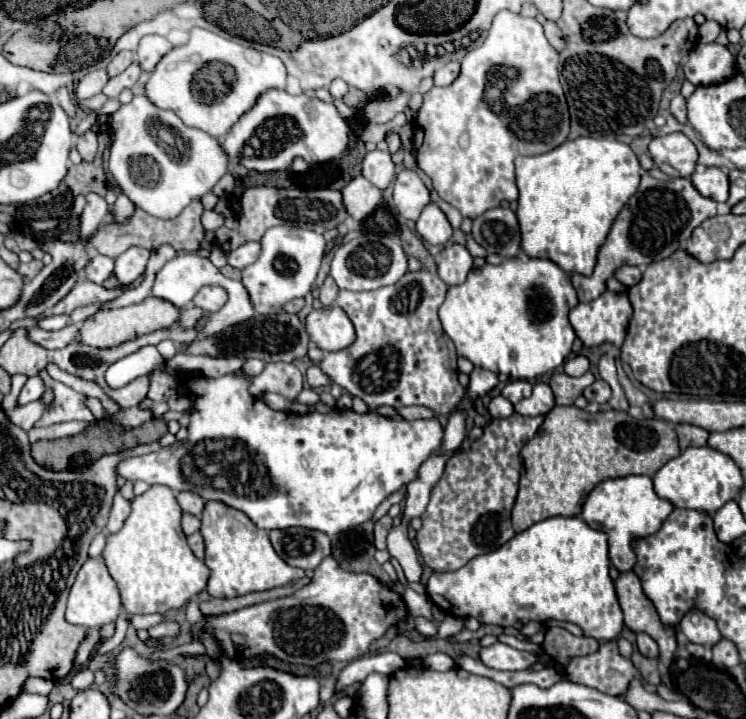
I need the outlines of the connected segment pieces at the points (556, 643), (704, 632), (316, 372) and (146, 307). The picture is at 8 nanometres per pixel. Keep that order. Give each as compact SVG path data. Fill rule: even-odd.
M550 627L546 633L544 649L548 655L566 665L568 659L574 655L594 653L598 649L598 641L592 637L576 637L562 627Z
M694 607L690 609L690 613L686 613L680 621L680 631L686 635L688 641L692 643L700 643L704 647L712 647L716 645L722 635L718 631L718 625L714 619L710 619L702 609Z
M314 365L312 369L308 369L308 375L306 375L306 381L308 381L308 385L310 385L312 389L316 389L316 387L322 387L322 385L330 383L330 379L328 379L326 375L322 375L322 371L318 369L318 365Z
M148 297L142 303L130 305L130 307L120 307L120 309L100 309L96 315L88 317L84 323L80 323L78 327L78 337L74 339L80 345L90 345L90 347L98 347L98 349L112 349L118 347L126 341L132 341L136 337L160 331L160 329L168 329L170 325L174 325L178 321L180 311L158 297Z

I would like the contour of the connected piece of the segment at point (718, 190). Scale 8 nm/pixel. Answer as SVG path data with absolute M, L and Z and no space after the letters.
M708 167L702 173L694 173L692 183L704 197L710 197L718 203L724 203L728 199L730 181L728 173L724 173L720 167Z

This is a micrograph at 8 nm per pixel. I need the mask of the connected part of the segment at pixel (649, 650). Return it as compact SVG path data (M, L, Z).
M638 633L636 645L638 645L638 649L640 649L642 655L658 657L658 645L656 645L656 641L654 641L650 635L646 635L646 633Z

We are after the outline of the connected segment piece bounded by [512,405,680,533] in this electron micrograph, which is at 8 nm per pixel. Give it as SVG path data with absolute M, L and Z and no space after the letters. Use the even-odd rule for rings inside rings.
M574 405L570 407L554 407L540 425L538 433L522 447L522 461L524 471L520 477L520 489L518 497L512 509L512 525L514 531L520 533L528 529L530 525L562 515L562 517L578 517L582 513L582 505L588 497L588 493L604 479L616 479L616 477L628 477L628 475L648 475L654 477L654 473L666 465L666 461L680 455L678 449L678 437L676 431L666 423L664 419L634 419L624 411L600 411L596 415L578 409Z

